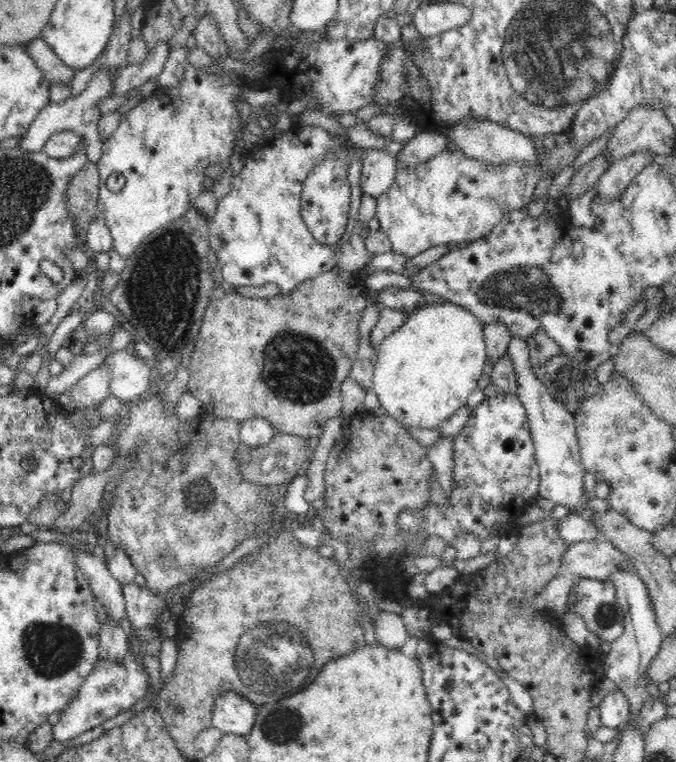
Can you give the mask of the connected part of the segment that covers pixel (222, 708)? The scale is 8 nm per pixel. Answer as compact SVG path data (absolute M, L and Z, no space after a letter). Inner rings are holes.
M227 692L216 700L211 726L218 728L223 735L247 735L257 720L258 709L246 697Z

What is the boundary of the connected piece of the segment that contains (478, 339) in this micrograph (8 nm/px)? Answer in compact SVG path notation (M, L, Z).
M443 302L426 304L412 312L407 322L388 336L377 350L373 370L373 389L384 412L412 428L437 428L446 422L468 400L482 376L487 350L484 325L468 309L458 304Z

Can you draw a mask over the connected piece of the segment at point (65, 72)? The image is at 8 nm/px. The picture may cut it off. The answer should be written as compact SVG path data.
M43 37L24 43L23 49L33 58L46 80L52 83L70 83L74 78L77 69L66 66Z

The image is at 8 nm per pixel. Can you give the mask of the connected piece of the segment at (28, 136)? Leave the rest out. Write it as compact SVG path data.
M104 66L96 70L96 74L92 76L88 88L82 92L71 96L61 103L48 103L39 114L34 117L32 124L28 130L21 136L19 148L26 151L42 151L44 143L48 140L50 135L60 131L72 131L78 133L80 138L84 140L84 151L89 162L97 163L102 156L103 142L98 135L98 120L102 116L102 112L98 109L98 101L100 98L110 97L112 81L117 73L117 70L105 68Z

